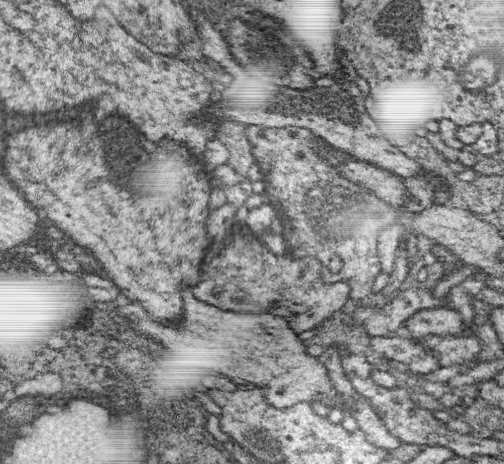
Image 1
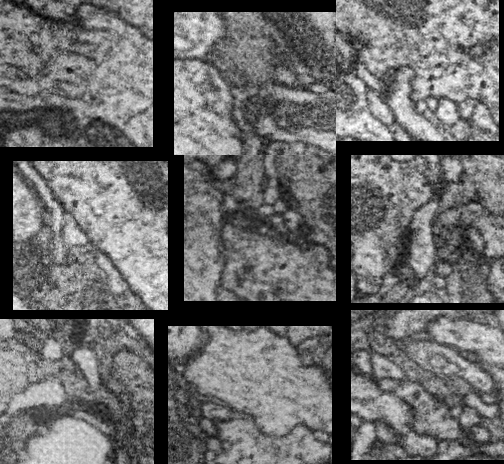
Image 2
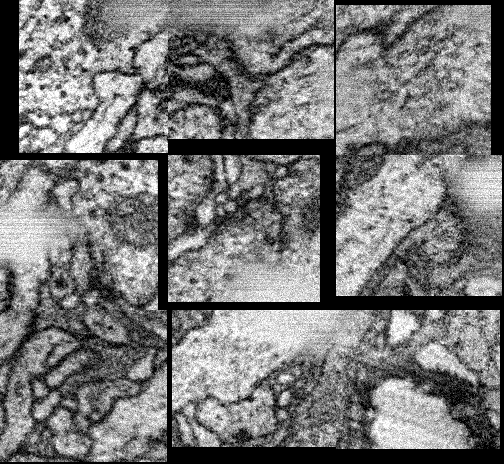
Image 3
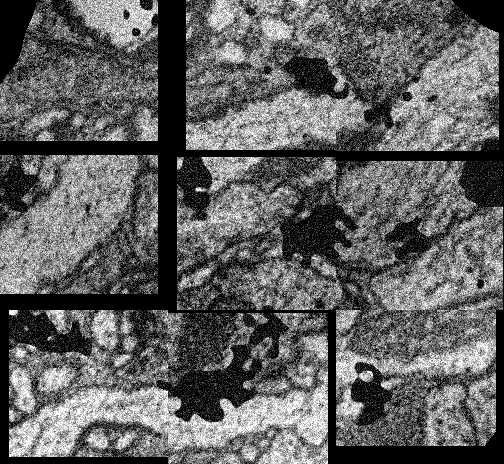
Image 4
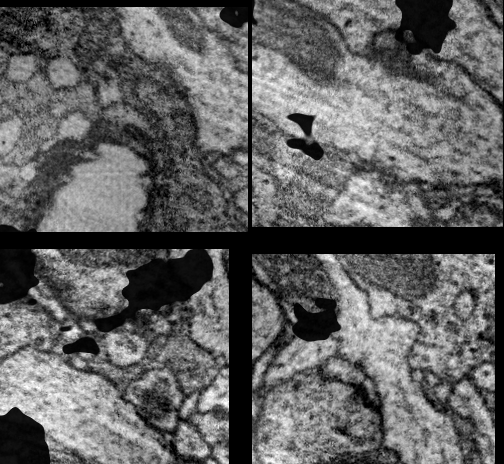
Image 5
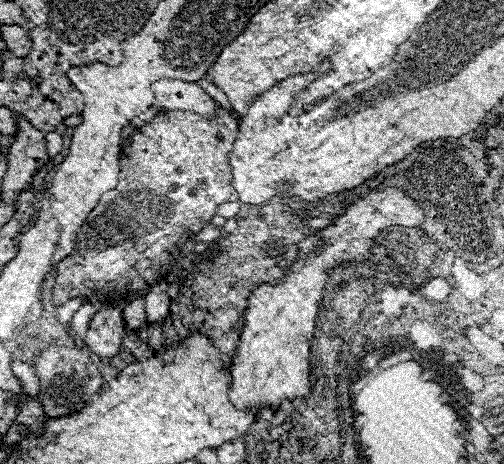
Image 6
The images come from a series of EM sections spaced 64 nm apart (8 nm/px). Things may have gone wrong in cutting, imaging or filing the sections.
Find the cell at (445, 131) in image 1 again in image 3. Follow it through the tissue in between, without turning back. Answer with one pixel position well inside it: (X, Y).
(62, 123)

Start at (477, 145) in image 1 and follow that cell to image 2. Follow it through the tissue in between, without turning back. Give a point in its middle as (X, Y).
(482, 118)

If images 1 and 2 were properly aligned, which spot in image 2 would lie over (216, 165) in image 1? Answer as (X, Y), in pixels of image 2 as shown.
(227, 172)

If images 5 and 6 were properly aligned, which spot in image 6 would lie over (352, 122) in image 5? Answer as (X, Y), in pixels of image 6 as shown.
(404, 122)

